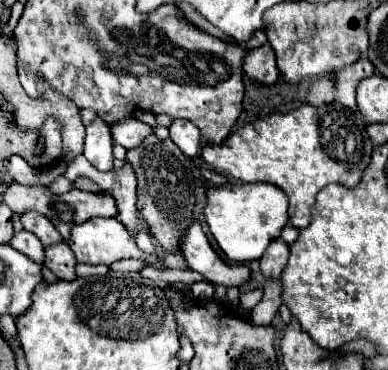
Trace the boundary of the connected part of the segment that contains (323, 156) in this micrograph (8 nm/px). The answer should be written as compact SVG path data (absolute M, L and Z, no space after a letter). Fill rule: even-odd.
M304 103L288 113L270 113L236 129L220 145L206 145L202 149L204 161L222 175L244 183L266 179L264 183L280 187L288 195L288 215L296 229L304 229L310 223L310 207L322 187L328 183L356 187L360 183L362 171L370 163L370 153L372 141L366 135L366 123L360 113L340 103L322 107ZM346 147L354 147L354 151L348 153Z

